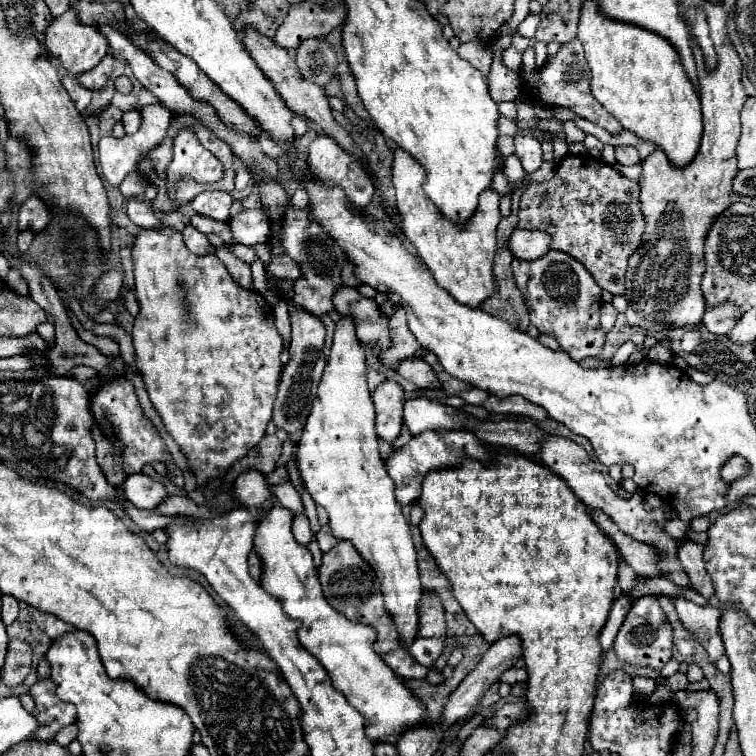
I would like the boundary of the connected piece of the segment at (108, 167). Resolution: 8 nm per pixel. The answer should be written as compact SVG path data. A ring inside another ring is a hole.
M153 103L147 107L141 107L141 127L135 135L127 135L123 139L115 139L115 137L103 137L101 139L101 171L105 175L105 179L111 185L119 185L127 173L137 169L137 161L141 159L141 155L145 151L151 151L153 147L157 147L157 143L161 143L161 139L165 137L167 129L171 123L171 111L163 105L163 103Z

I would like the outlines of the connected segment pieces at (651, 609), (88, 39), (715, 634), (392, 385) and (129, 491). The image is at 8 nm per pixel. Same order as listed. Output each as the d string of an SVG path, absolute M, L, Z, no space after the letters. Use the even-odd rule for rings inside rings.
M643 595L633 601L633 607L621 625L621 631L615 639L615 653L621 661L641 665L641 667L653 667L657 671L663 669L663 665L673 655L673 629L659 607L659 601L655 595Z
M67 9L67 13L61 15L61 19L53 21L49 25L49 29L45 31L45 47L53 57L59 59L61 67L73 75L81 75L85 71L91 71L109 53L107 39L97 31L97 27L83 27L77 21L75 9Z
M673 597L673 605L677 609L677 615L681 623L697 635L697 639L703 643L703 647L709 653L709 659L715 663L721 655L725 655L725 647L719 635L719 609L717 607L699 607L683 597Z
M383 381L373 393L373 405L377 413L377 435L393 443L403 427L403 389L395 381Z
M133 473L125 479L123 483L127 499L137 507L137 509L147 509L153 511L157 505L161 505L167 497L169 491L161 481L155 481L143 473Z

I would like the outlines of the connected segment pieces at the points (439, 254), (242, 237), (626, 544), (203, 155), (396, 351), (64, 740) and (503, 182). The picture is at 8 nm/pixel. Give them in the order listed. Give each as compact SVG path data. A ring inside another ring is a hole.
M397 149L395 161L393 161L393 185L397 191L397 211L403 219L403 235L413 243L417 249L421 261L429 267L435 281L449 291L459 303L479 309L485 299L493 297L497 293L497 281L493 275L493 259L495 259L495 229L501 221L499 215L499 195L493 189L483 191L479 199L479 207L475 215L471 217L469 225L457 227L455 223L449 223L437 211L433 201L423 191L425 171L415 159Z
M251 209L251 211L241 211L237 217L229 221L229 227L233 231L233 237L241 245L257 245L265 243L271 233L271 225L267 215L261 209Z
M591 511L591 515L597 521L597 525L603 529L603 533L613 539L613 543L621 551L623 559L627 561L629 567L633 567L637 571L637 575L641 575L641 577L661 577L659 567L657 567L657 553L655 553L653 547L639 543L633 537L625 535L607 515L601 515L601 511Z
M185 129L177 135L175 147L173 147L173 161L169 165L169 197L173 199L175 189L173 183L179 177L193 177L199 183L211 183L221 179L223 165L217 157L213 157L201 143L197 143L197 137Z
M401 309L389 313L389 335L391 335L391 343L393 343L391 349L373 353L387 369L395 369L399 365L399 361L411 359L421 349L417 339L413 339L413 335L407 327L405 313Z
M73 723L73 725L69 725L69 727L65 727L65 729L61 729L59 731L59 735L55 737L55 741L59 743L59 745L63 745L63 747L67 747L73 739L77 737L77 725Z
M497 171L495 179L493 179L493 189L495 189L499 195L509 195L509 193L513 193L517 187L518 185L511 185L511 183L507 181L507 177L505 177L501 171Z

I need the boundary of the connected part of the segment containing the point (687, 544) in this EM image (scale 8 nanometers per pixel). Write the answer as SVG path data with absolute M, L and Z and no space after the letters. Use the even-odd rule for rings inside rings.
M681 539L679 543L679 561L687 569L689 581L697 593L701 593L705 599L711 599L715 593L713 579L709 577L705 563L703 563L703 545L691 541L691 539Z

